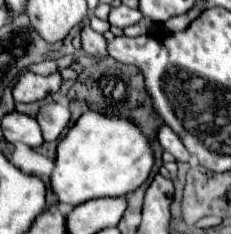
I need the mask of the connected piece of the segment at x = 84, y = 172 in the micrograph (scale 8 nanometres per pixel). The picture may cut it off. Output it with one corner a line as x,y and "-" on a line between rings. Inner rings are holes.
86,112
58,142
50,188
60,204
72,208
88,202
90,198
118,198
134,192
148,178
152,164
152,148
136,124
96,112

